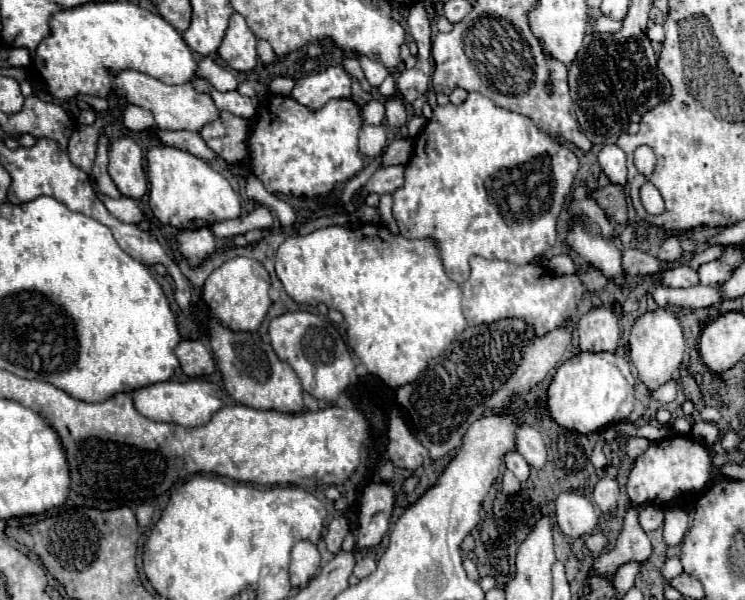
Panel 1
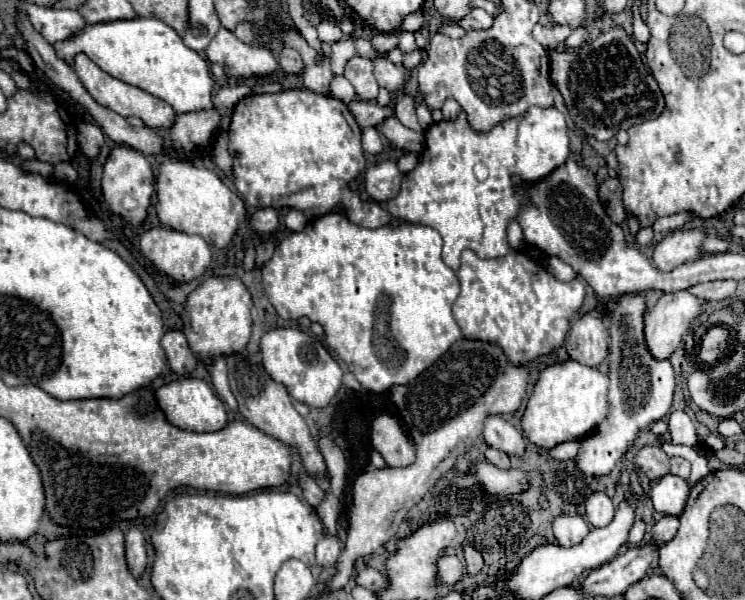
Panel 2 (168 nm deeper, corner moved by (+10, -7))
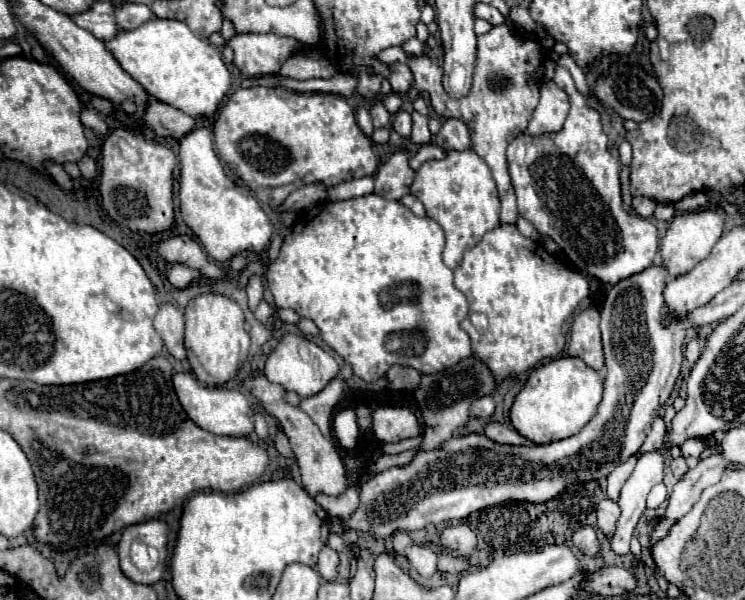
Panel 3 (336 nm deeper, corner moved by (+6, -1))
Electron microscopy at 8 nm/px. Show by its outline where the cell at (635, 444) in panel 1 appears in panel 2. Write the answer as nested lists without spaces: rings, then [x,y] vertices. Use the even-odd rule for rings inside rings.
[[[644,446],[636,452],[632,464],[636,470],[646,474],[648,478],[664,476],[668,474],[668,456],[658,446]]]

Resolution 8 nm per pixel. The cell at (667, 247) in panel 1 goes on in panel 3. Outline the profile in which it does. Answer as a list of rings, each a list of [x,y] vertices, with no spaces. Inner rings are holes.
[[[702,208],[702,210],[694,210],[694,212],[676,214],[668,226],[666,236],[660,242],[662,260],[664,260],[664,266],[670,274],[670,278],[678,278],[678,276],[690,272],[692,266],[702,262],[710,254],[712,246],[724,234],[724,228],[726,228],[726,218],[716,208]]]

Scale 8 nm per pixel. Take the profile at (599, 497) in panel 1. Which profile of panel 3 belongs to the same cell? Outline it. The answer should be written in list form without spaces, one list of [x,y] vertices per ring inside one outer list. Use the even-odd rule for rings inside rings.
[[[604,498],[598,508],[596,508],[596,514],[598,514],[598,530],[604,534],[604,536],[612,536],[614,530],[616,530],[616,522],[620,518],[620,506],[616,502],[612,502],[610,498]]]

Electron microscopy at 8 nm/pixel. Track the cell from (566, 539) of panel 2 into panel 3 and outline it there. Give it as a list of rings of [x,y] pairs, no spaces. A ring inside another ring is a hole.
[[[582,526],[574,536],[572,536],[572,542],[574,546],[586,554],[586,556],[598,556],[600,554],[600,542],[598,542],[598,536],[594,532],[594,528],[590,526]]]

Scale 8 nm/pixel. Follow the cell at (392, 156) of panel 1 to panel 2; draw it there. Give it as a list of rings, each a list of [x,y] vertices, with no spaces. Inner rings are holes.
[[[406,152],[406,154],[402,154],[396,162],[398,162],[398,168],[400,168],[400,172],[410,172],[416,164],[418,164],[418,160],[420,160],[420,156],[416,154],[416,152]]]

